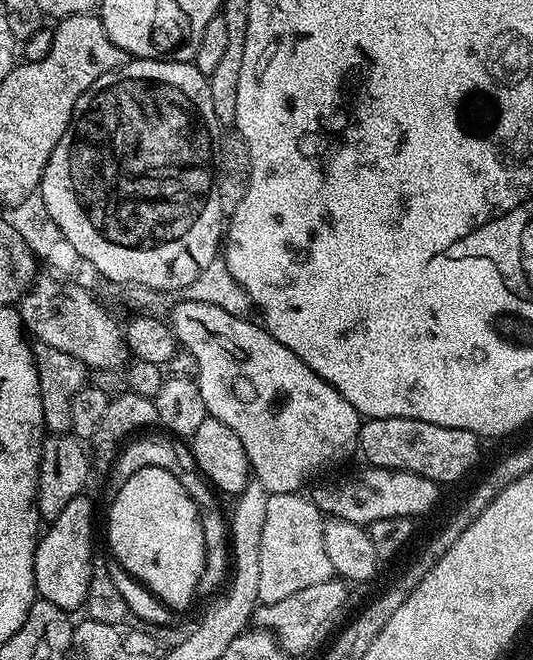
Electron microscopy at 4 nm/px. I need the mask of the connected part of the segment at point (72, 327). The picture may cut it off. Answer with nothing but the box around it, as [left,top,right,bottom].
[19,275,130,370]

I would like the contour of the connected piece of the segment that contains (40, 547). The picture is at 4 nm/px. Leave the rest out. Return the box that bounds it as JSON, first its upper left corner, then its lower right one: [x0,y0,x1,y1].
[34,494,92,610]

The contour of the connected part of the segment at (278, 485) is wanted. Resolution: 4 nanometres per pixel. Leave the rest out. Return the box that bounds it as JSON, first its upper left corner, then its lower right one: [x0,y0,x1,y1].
[170,298,362,495]

